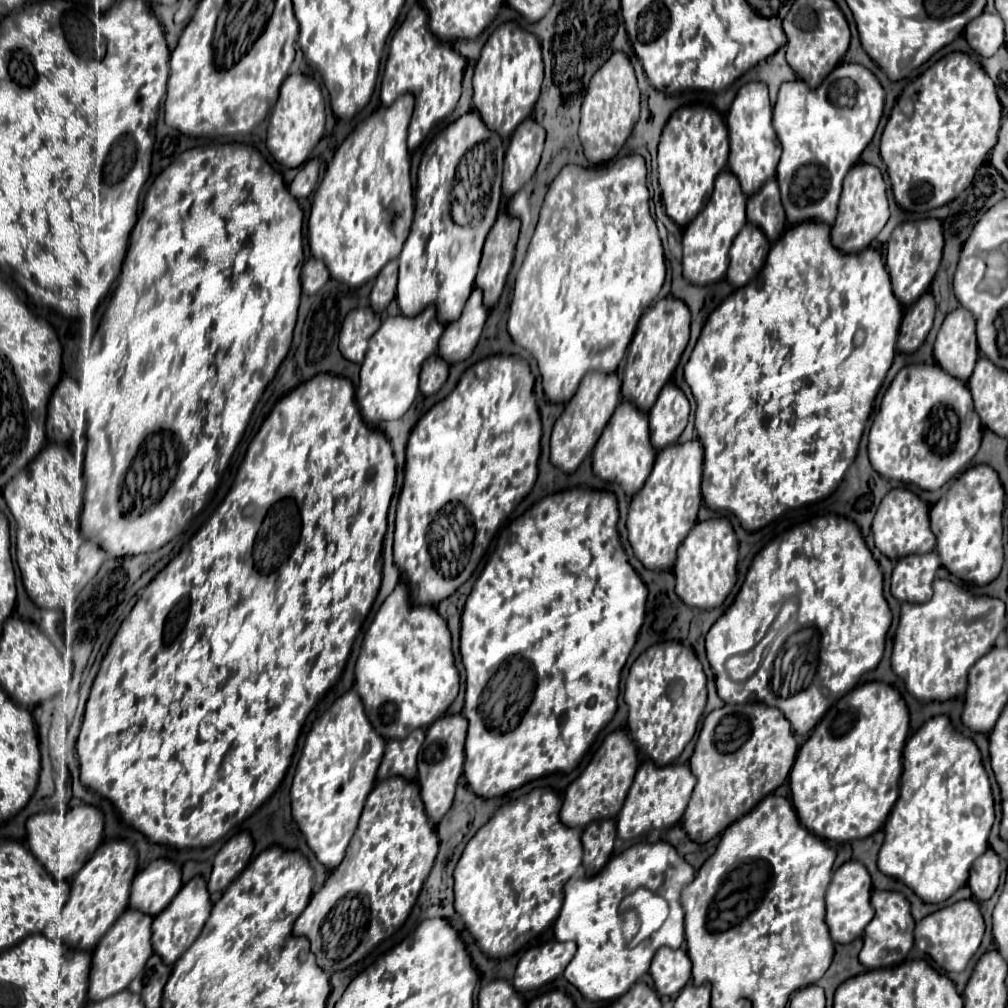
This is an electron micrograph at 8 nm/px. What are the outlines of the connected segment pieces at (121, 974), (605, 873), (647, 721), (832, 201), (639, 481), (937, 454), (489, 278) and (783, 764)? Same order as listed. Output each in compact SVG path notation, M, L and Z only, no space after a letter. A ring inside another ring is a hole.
M126 909L122 913L122 917L100 939L100 943L92 955L90 987L88 987L88 999L90 1001L102 1001L102 999L106 999L118 991L124 991L130 985L130 981L140 973L140 969L146 965L148 957L152 955L150 925L152 925L150 915L136 911L136 909Z
M666 841L632 845L624 853L612 857L606 863L606 869L602 869L602 873L598 873L596 877L572 877L564 885L564 905L554 923L554 935L558 941L576 941L578 945L574 961L570 961L570 965L566 967L564 977L590 1001L610 1001L626 993L638 981L638 977L648 971L656 949L664 945L678 949L682 945L684 913L680 907L680 891L692 879L692 865L686 863ZM666 873L670 873L670 879L666 877ZM638 887L664 887L660 889L660 895L668 901L670 915L654 935L636 945L636 949L628 949L630 939L636 935L636 919L632 913L620 915L618 903Z
M676 639L648 647L630 667L624 701L628 705L628 730L634 743L658 767L670 765L696 733L706 707L706 675L690 645Z
M858 63L838 65L822 81L822 85L816 87L816 89L810 89L800 79L790 81L790 83L782 83L782 87L778 91L776 105L774 105L772 125L776 129L780 143L782 143L782 157L780 157L780 163L778 163L776 181L780 185L782 205L784 205L788 223L802 223L802 221L822 221L822 223L828 223L828 225L834 223L836 207L838 207L838 199L840 199L840 191L842 191L842 179L848 173L848 169L854 163L858 163L860 153L872 141L876 127L880 123L882 111L884 111L884 89L882 89L880 81L876 79L876 75L872 71L866 69L864 65L858 65ZM848 79L856 87L854 103L840 105L842 101L838 101L836 97L844 93L842 81L848 81Z
M622 401L616 407L614 415L610 417L608 425L604 427L604 433L600 435L594 447L594 453L592 453L594 475L604 481L614 481L624 489L624 493L634 495L642 489L644 481L648 479L654 465L654 457L656 457L656 449L650 445L648 415L642 413L630 401Z
M912 363L898 371L888 391L884 393L880 413L874 417L870 435L868 435L868 457L872 467L890 479L898 479L904 483L914 483L920 489L934 491L944 483L954 479L976 455L982 439L982 423L974 413L972 397L966 383L950 377L938 365Z
M500 213L486 237L480 269L476 275L476 287L484 291L484 305L488 309L496 305L504 289L514 259L518 231L520 231L520 219Z
M746 703L746 705L724 705L722 709L716 709L710 715L706 715L694 747L694 755L690 757L690 769L696 775L698 783L692 791L692 797L682 817L682 827L688 831L690 839L696 843L710 841L738 817L746 815L760 799L764 799L768 793L780 787L790 773L796 749L798 743L794 739L792 727L780 709L762 703Z

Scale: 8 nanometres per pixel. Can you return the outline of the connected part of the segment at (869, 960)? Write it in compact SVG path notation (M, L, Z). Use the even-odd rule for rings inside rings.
M872 891L874 919L864 931L864 947L860 951L860 963L866 969L882 969L898 965L906 959L914 945L914 919L910 915L910 903L902 893L896 891Z

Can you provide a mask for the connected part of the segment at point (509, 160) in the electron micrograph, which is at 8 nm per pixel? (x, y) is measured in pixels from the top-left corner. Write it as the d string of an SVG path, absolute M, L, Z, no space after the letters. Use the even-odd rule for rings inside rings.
M532 117L518 125L504 157L502 177L504 197L512 197L524 183L532 179L540 163L544 139L546 139L544 127Z

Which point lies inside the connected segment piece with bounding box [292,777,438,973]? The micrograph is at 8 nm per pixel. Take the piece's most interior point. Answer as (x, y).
(393, 849)

